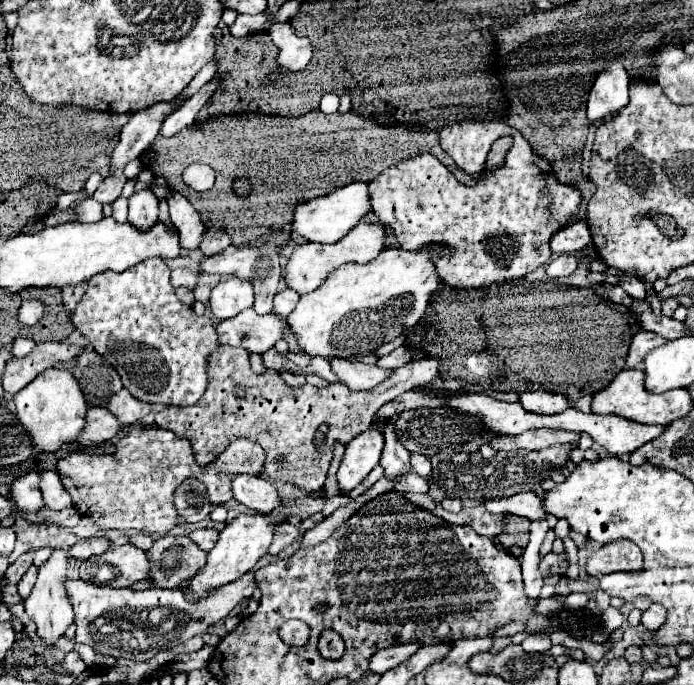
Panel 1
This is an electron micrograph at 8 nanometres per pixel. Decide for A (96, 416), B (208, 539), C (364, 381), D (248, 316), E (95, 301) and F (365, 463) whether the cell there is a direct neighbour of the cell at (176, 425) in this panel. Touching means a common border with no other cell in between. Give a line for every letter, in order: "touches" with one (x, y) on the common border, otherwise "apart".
A: apart
B: apart
C: touches (365, 389)
D: touches (236, 346)
E: touches (204, 389)
F: touches (358, 433)

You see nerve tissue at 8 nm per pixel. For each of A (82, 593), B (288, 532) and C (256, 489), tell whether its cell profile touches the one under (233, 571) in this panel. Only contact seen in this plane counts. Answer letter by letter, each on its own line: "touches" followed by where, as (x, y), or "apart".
A: touches (212, 591)
B: touches (272, 536)
C: touches (266, 514)

